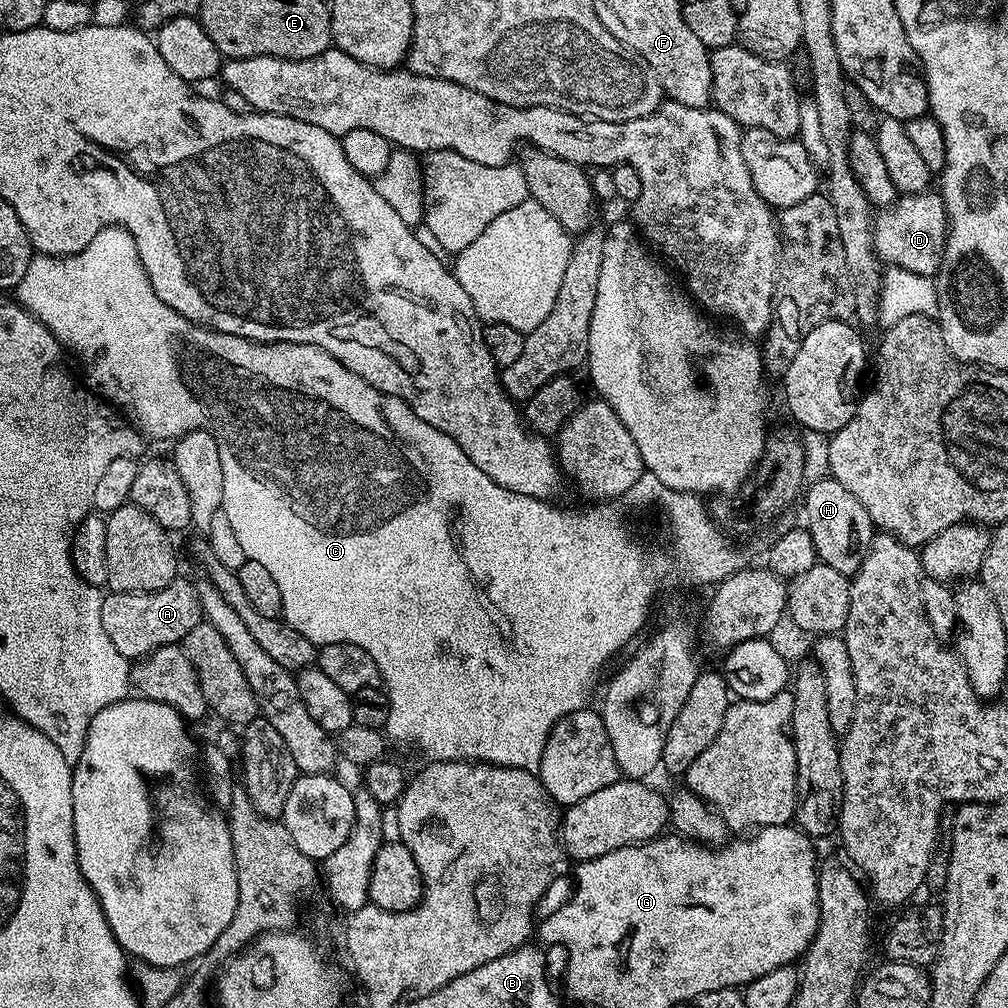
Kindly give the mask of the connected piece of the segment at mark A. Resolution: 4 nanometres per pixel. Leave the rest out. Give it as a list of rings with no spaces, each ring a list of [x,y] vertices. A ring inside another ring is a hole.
[[[174,579],[170,586],[153,592],[109,591],[102,602],[102,626],[106,626],[106,634],[110,634],[114,650],[129,662],[148,656],[167,644],[180,644],[184,636],[203,620],[196,585],[191,579]]]

